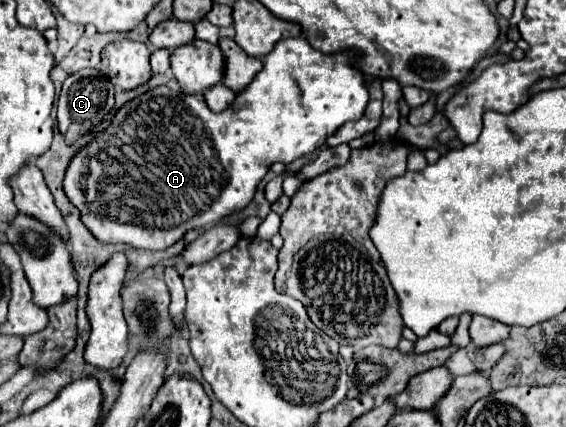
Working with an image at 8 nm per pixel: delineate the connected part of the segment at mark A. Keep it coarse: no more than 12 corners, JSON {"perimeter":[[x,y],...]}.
{"perimeter":[[284,38],[214,114],[156,86],[64,194],[104,244],[166,250],[368,104],[350,52]]}

